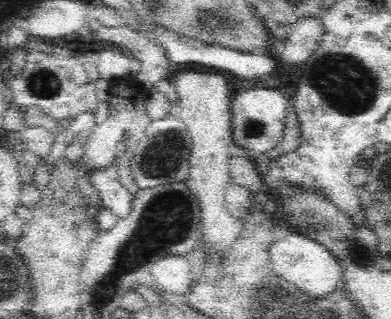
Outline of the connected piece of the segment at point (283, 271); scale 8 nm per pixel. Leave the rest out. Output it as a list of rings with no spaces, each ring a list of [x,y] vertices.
[[[291,232],[283,239],[274,240],[268,250],[273,272],[313,298],[323,298],[342,289],[342,268],[337,259],[323,246],[309,238]]]

